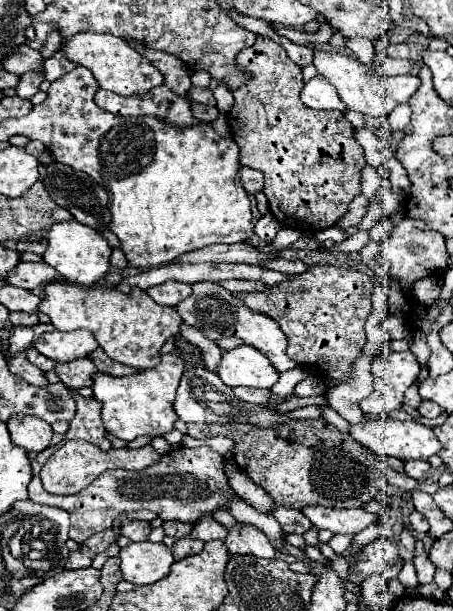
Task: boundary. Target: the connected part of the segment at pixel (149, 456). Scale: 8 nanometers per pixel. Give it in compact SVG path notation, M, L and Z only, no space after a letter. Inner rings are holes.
M67 440L43 466L41 480L47 492L51 494L75 494L83 490L91 480L95 480L103 470L109 468L121 468L121 470L143 470L155 462L159 462L159 452L155 452L151 446L143 446L137 450L127 448L111 448L109 452L101 452L97 446L85 442L85 440Z

